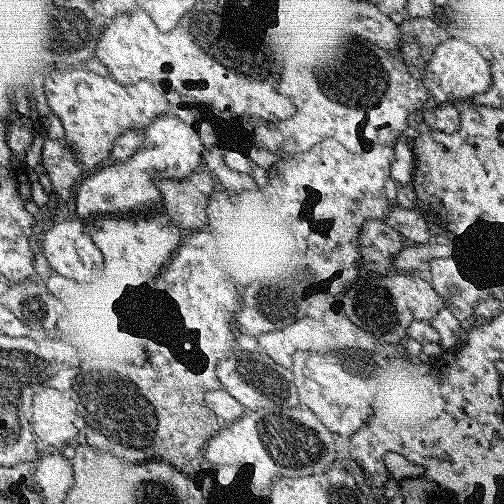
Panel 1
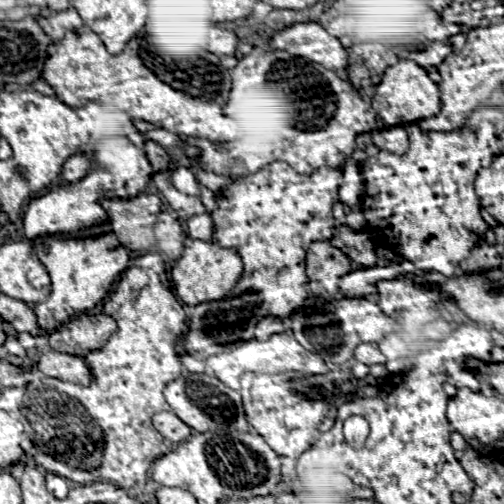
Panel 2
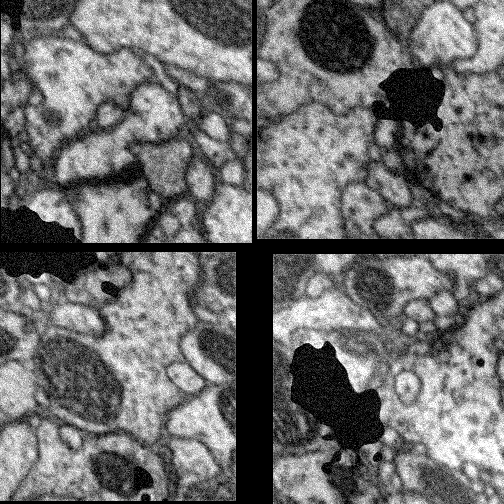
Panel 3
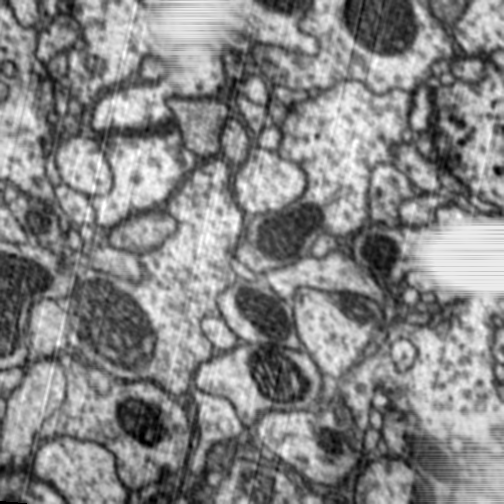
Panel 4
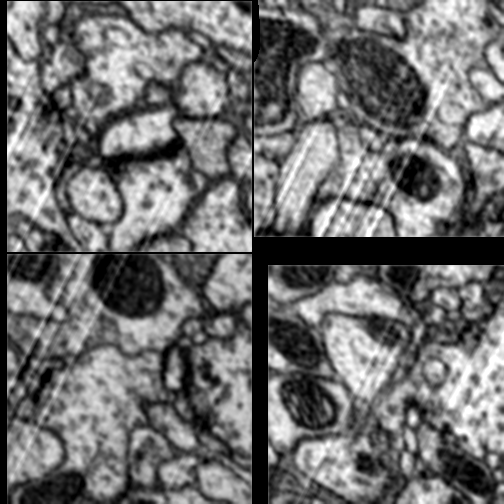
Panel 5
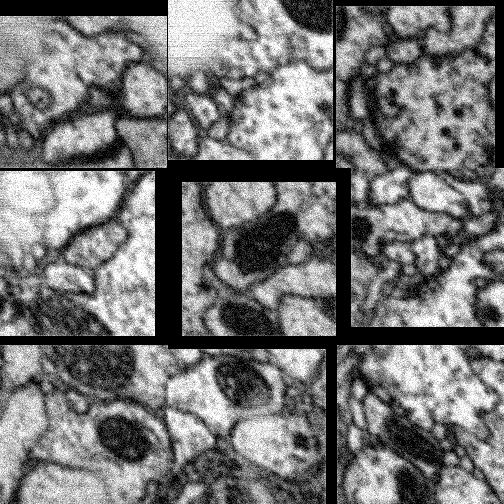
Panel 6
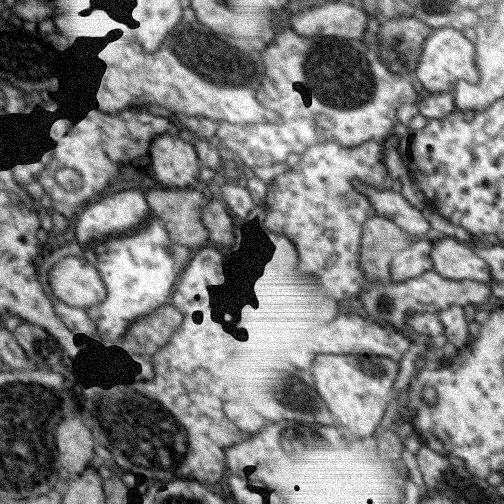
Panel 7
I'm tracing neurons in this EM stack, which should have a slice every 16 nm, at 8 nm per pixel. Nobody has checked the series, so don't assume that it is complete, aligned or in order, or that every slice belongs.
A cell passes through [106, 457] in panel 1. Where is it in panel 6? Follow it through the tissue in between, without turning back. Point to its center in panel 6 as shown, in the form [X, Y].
[79, 403]

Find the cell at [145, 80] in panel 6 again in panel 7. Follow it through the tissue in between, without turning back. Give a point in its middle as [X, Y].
[174, 162]

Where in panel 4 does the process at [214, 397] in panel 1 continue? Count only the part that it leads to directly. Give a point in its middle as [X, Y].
[222, 337]

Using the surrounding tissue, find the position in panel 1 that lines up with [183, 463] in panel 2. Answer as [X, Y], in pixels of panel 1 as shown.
[236, 441]

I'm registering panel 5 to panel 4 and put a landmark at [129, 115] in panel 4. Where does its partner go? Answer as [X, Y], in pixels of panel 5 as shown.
[136, 141]

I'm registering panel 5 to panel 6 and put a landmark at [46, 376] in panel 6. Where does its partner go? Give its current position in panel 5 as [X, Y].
[340, 110]

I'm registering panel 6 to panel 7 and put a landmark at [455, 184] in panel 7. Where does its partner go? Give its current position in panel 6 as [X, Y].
[415, 130]

